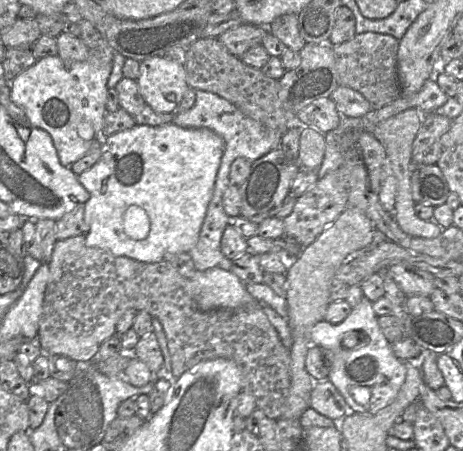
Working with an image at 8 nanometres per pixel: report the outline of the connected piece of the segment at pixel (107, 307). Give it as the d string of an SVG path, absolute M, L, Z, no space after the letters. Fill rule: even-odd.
M84 235L70 237L65 240L57 240L49 261L50 277L48 280L43 310L39 320L37 333L37 342L42 349L42 354L66 356L79 364L92 364L100 345L106 339L116 334L116 325L122 314L128 309L137 311L147 311L153 318L156 318L162 324L167 339L167 346L171 357L171 369L173 375L178 379L184 372L188 371L194 365L208 359L228 358L233 360L240 370L242 392L250 393L256 402L258 409L261 409L271 419L280 419L283 414L283 406L286 402L286 391L288 390L291 379L290 349L281 342L275 328L269 322L263 312L263 304L255 301L247 292L246 285L231 271L219 268L197 271L193 277L186 279L182 277L177 270L166 261L155 263L145 263L130 259L124 256L115 256L109 251L95 247L89 247L85 243Z

